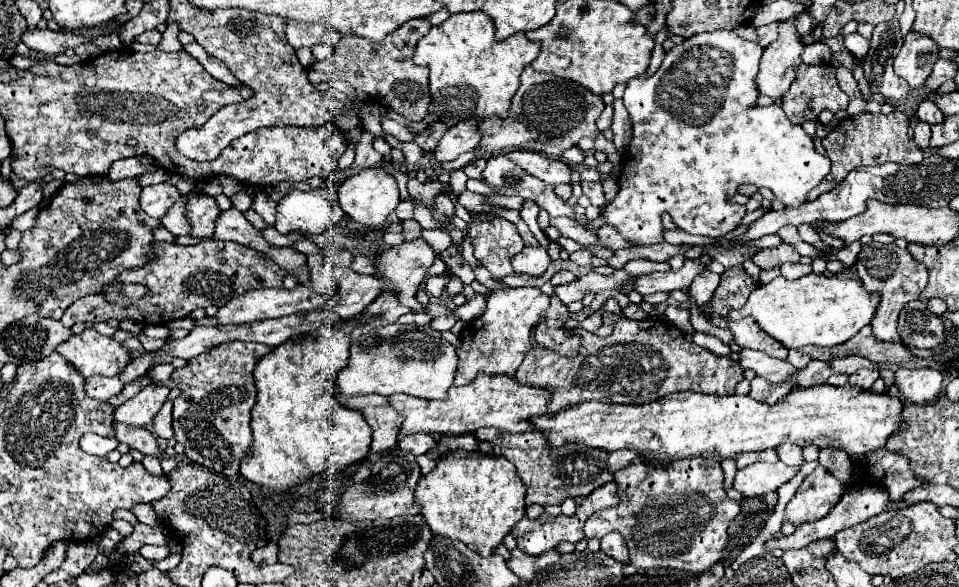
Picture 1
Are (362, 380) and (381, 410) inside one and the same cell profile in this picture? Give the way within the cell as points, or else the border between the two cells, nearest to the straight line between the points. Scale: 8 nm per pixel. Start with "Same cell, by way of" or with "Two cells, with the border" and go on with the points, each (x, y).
Two cells, with the border (338, 390), (339, 392), (341, 392), (341, 394), (345, 396), (380, 394), (381, 396), (389, 397)

